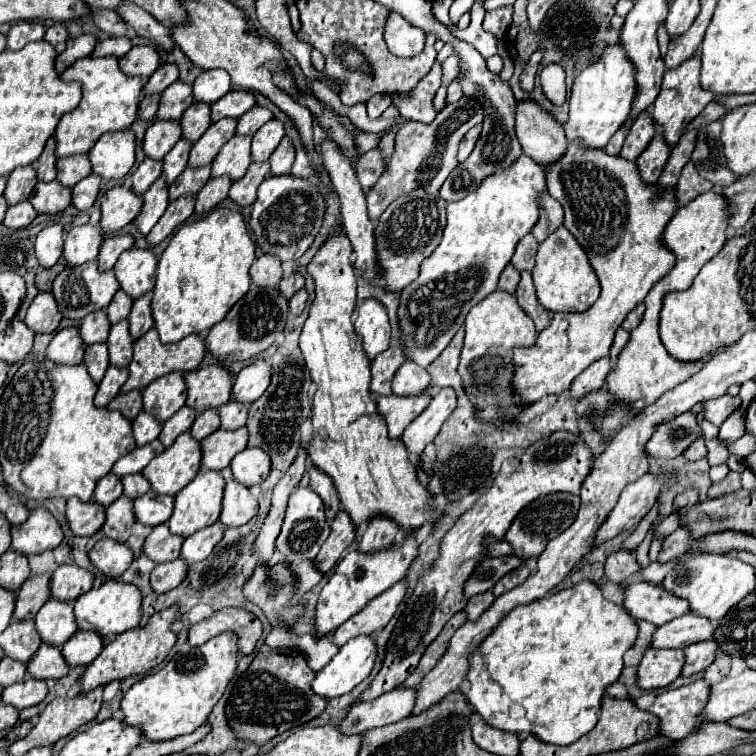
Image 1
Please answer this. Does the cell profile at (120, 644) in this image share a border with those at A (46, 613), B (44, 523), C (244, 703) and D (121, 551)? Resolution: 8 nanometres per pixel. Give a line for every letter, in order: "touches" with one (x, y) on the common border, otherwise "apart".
A: apart
B: apart
C: apart
D: apart

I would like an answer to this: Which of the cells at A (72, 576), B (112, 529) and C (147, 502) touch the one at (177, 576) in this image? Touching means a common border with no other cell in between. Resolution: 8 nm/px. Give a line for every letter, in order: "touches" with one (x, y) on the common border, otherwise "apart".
A: apart
B: apart
C: apart

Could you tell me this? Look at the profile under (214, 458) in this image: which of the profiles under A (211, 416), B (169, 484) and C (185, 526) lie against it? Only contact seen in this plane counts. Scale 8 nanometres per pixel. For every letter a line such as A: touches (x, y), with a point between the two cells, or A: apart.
A: touches (210, 433)
B: touches (201, 455)
C: touches (211, 469)

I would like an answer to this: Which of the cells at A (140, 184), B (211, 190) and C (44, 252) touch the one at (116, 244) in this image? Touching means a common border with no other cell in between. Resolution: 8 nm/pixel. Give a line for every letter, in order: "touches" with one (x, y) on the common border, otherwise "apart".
A: apart
B: apart
C: apart

